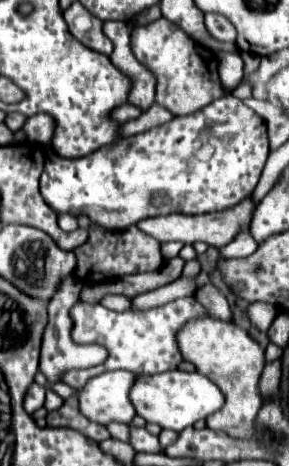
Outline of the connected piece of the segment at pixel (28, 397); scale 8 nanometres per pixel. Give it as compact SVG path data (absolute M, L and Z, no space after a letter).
M32 383L24 395L24 409L26 413L34 413L36 409L40 409L44 405L44 395L46 395L46 389L40 387L38 383Z

